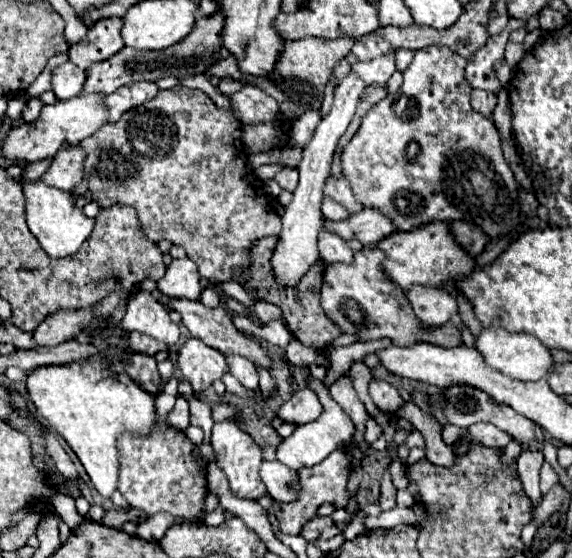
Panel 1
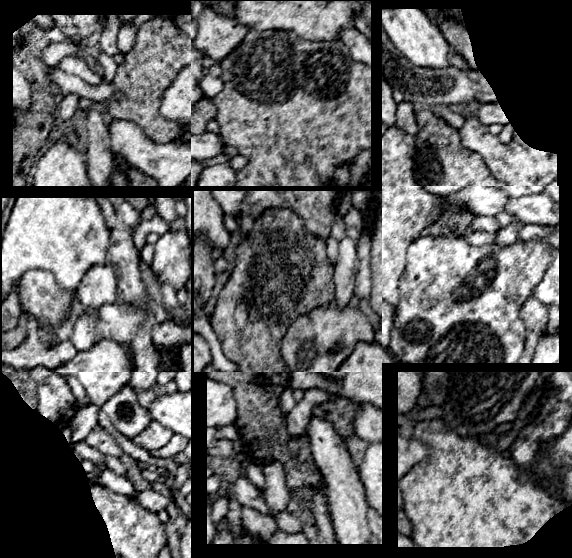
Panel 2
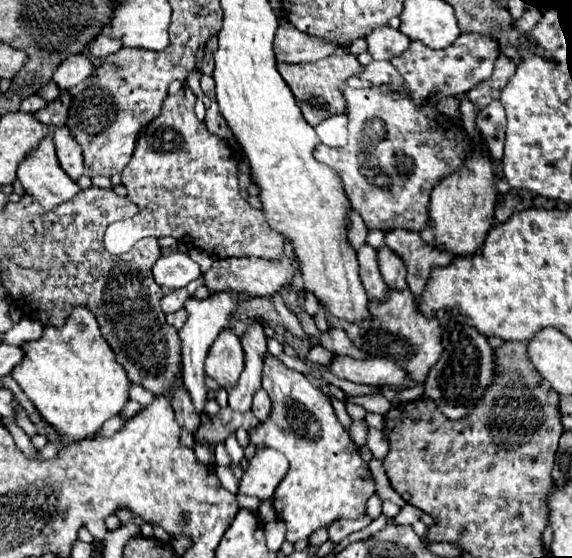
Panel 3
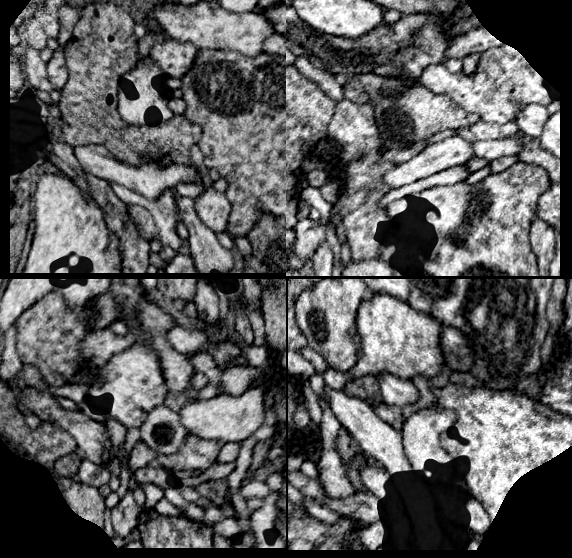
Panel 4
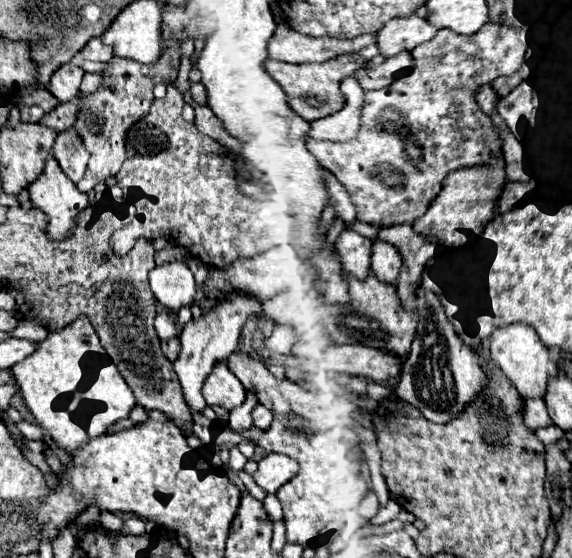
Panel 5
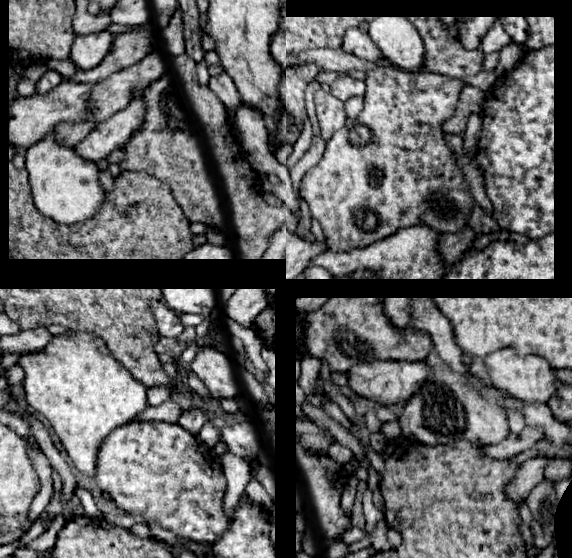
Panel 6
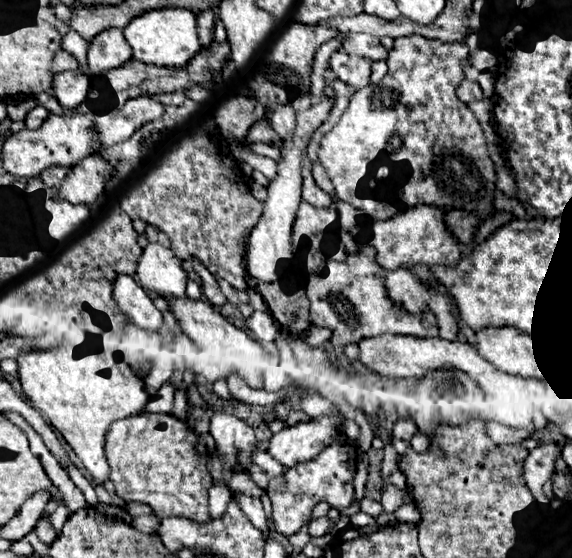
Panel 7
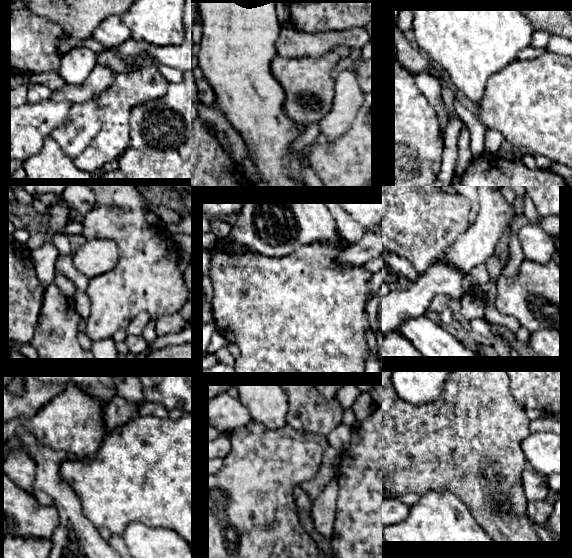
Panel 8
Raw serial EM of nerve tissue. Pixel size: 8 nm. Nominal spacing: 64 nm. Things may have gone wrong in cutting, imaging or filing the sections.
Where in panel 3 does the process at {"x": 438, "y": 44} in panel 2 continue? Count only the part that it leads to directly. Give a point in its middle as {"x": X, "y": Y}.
{"x": 143, "y": 20}

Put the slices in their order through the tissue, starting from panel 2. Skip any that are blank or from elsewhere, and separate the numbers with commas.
2, 4, 1, 7, 6, 8, 5, 3

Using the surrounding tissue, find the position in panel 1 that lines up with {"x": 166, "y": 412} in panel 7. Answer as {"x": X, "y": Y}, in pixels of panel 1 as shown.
{"x": 168, "y": 419}

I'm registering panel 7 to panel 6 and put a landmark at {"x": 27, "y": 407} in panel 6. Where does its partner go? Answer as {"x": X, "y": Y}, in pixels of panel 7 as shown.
{"x": 22, "y": 402}

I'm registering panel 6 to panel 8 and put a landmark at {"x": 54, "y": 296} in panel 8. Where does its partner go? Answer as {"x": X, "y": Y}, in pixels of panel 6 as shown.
{"x": 247, "y": 500}

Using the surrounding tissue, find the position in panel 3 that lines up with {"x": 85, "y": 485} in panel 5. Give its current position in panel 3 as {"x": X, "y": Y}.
{"x": 87, "y": 484}

